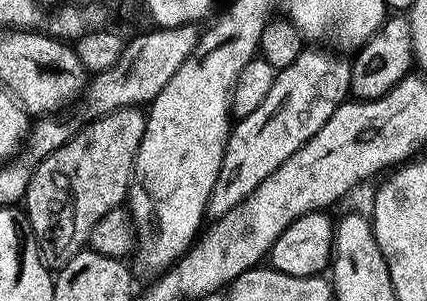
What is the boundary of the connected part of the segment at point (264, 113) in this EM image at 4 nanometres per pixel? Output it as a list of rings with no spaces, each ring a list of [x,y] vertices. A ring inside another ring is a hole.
[[[307,47],[291,65],[280,68],[263,103],[230,128],[219,175],[205,210],[208,220],[221,219],[243,202],[291,153],[323,127],[338,105],[346,102],[352,64],[339,55],[331,60],[321,51],[324,50]]]

